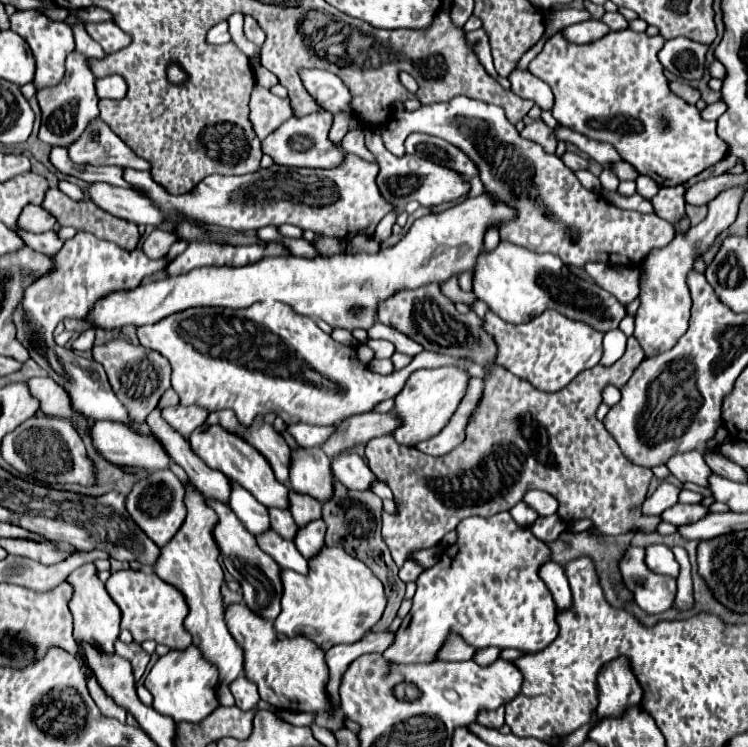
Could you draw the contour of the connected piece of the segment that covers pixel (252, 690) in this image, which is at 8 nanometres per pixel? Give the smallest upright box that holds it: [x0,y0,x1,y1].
[230,675,260,709]

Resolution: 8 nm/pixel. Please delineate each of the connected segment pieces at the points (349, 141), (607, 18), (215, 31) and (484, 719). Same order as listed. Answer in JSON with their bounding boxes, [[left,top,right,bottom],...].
[[342,129,376,163],[602,13,628,31],[208,21,230,45],[478,707,504,729]]

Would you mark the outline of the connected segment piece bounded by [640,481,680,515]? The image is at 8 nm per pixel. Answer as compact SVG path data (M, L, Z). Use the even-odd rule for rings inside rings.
M664 481L650 497L644 499L640 509L644 515L660 515L664 509L672 507L678 501L678 493L680 493L678 487Z

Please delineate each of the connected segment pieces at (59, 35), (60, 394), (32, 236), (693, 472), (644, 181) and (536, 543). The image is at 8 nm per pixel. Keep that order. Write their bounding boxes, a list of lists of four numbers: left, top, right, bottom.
[[10,9,74,89],[26,377,94,435],[14,227,62,255],[666,451,710,487],[636,175,658,199],[384,511,556,665]]

